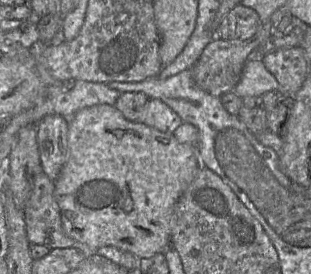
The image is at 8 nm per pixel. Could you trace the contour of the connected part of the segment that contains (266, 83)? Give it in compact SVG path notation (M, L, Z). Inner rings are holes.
M261 58L249 59L242 71L240 81L233 92L239 97L263 96L269 91L279 90L280 84L268 71Z

